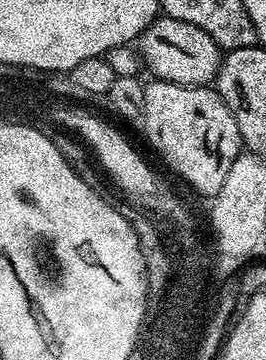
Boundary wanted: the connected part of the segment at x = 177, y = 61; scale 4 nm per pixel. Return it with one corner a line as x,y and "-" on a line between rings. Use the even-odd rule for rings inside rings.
160,16
154,18
137,39
137,49
145,70
158,81
182,86
205,86
214,83
219,71
221,47
209,32
201,32
197,24
185,24
185,20

